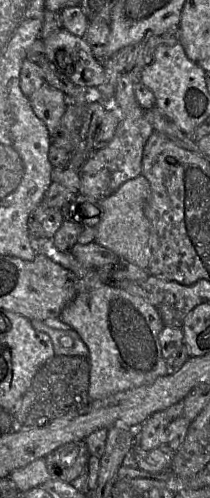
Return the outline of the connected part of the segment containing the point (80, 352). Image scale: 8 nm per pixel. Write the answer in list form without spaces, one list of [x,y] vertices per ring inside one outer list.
[[[31,320],[31,324],[36,330],[46,333],[51,338],[55,355],[81,356],[89,360],[88,348],[74,329],[54,329],[40,320]]]

